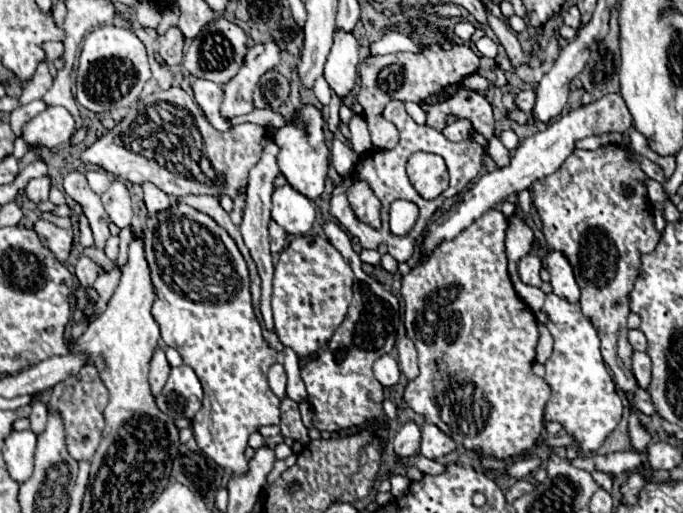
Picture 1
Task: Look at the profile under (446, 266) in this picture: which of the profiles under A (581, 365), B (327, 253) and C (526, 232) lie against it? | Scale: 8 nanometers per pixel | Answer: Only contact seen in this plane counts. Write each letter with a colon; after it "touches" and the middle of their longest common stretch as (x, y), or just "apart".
A: touches (547, 400)
B: apart
C: touches (504, 246)

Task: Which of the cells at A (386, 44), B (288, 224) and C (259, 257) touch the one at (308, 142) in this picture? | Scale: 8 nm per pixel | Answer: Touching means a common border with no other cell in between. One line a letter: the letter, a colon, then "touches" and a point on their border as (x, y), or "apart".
A: apart
B: touches (300, 192)
C: touches (276, 155)

